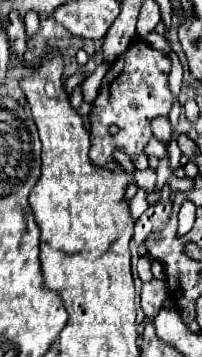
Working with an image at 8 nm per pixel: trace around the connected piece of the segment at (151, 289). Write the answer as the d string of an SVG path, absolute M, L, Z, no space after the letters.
M152 278L150 282L142 284L140 298L142 298L144 314L148 318L156 318L156 314L160 312L166 296L168 296L168 286L166 286L164 278Z

